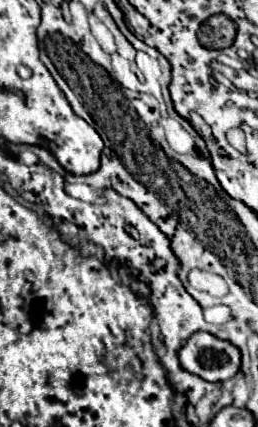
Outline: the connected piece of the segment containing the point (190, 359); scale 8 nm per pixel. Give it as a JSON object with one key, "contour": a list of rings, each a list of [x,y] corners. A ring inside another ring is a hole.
{"contour":[[[193,333],[185,347],[179,349],[179,363],[185,371],[205,379],[205,381],[227,381],[235,377],[241,369],[239,349],[211,333]]]}

